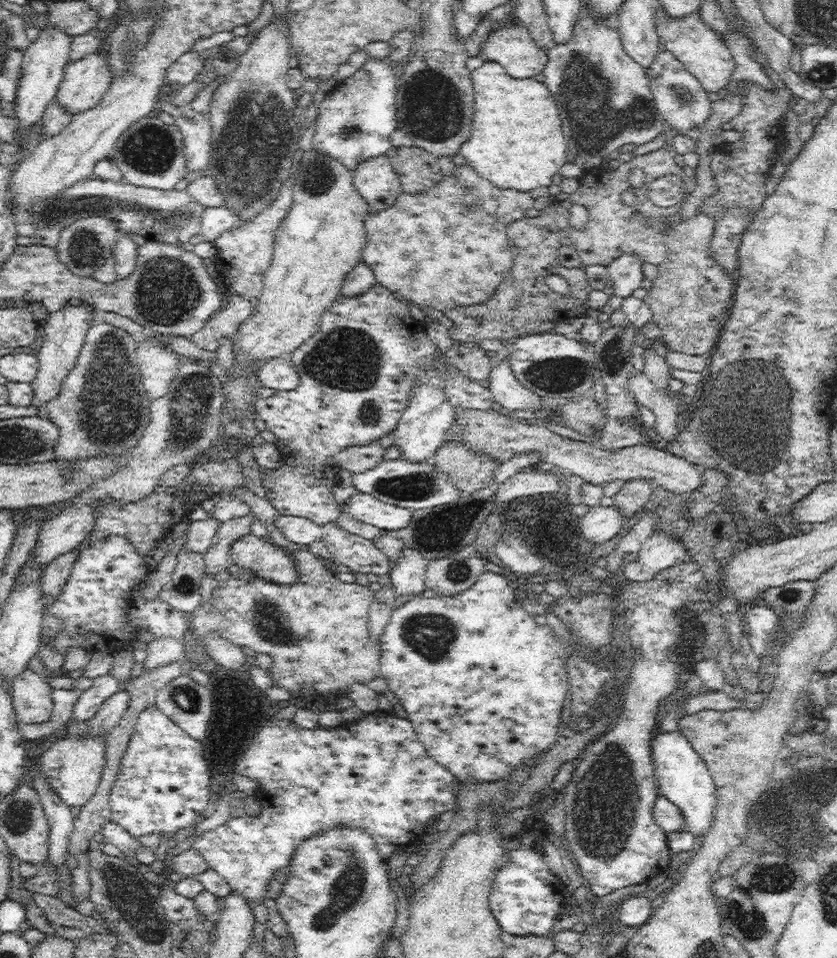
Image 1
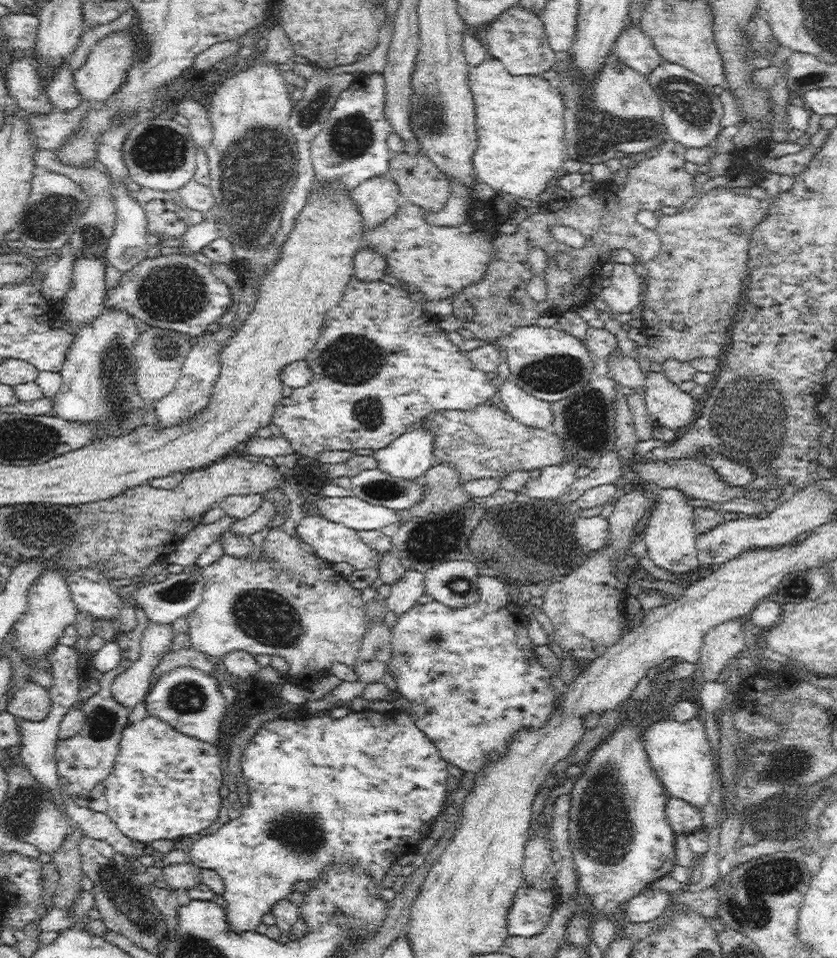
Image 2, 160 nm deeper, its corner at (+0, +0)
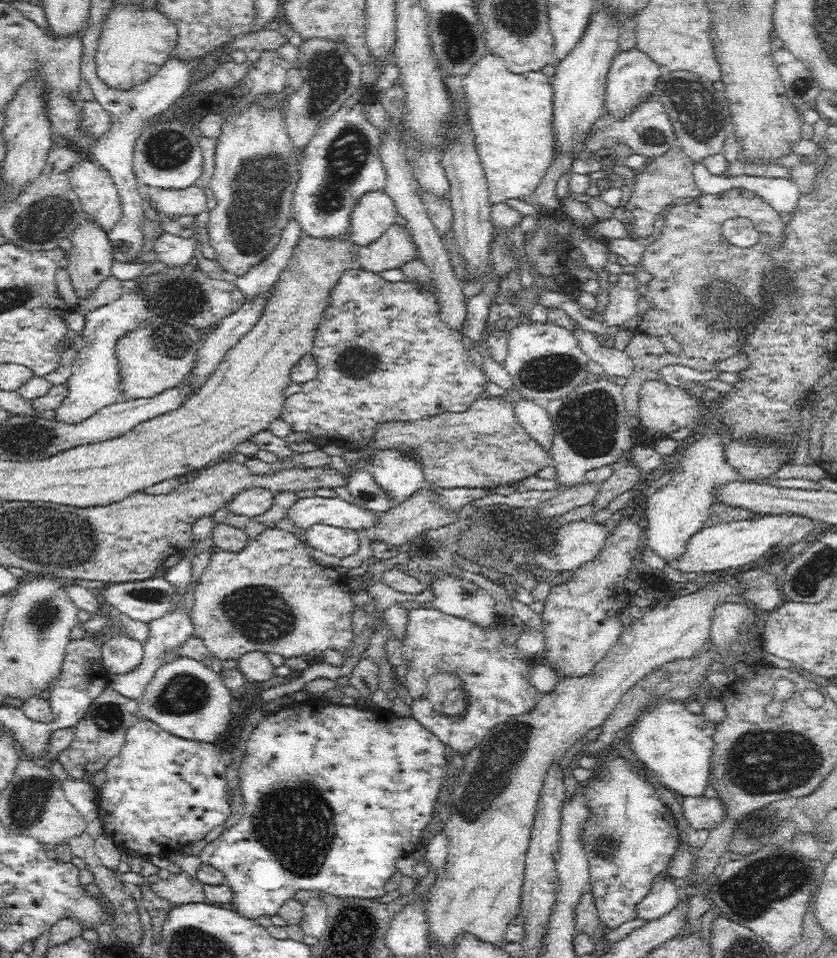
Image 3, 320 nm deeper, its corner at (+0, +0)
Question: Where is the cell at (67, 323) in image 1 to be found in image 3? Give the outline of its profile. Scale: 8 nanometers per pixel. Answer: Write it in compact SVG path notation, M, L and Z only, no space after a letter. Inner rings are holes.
M90 217L84 219L69 236L72 242L72 247L68 251L68 267L72 286L76 294L81 299L87 298L89 294L95 291L98 284L102 280L106 280L111 275L113 262L112 245L106 231L102 231L102 227L98 223L94 223Z

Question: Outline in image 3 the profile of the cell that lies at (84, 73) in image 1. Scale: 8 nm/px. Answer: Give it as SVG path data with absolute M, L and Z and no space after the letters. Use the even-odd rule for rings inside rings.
M113 3L100 31L95 59L97 76L113 90L132 89L152 79L152 76L160 71L169 58L173 57L177 47L178 29L176 29L176 25L156 7L152 5L142 7L142 3Z

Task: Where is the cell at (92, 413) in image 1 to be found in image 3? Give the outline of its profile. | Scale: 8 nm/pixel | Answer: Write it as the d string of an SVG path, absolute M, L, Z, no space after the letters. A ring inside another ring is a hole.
M135 288L124 292L117 300L87 312L85 318L86 326L81 338L84 338L86 344L72 362L71 376L66 382L68 396L51 414L56 420L66 424L78 424L101 408L123 400L115 346L121 336L140 328L141 322L151 318L151 313L148 310L148 299L140 289Z

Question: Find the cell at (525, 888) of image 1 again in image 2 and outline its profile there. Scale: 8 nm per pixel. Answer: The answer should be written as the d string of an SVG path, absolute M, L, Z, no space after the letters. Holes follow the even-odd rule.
M527 883L522 884L516 890L516 896L512 900L512 906L506 914L507 934L510 936L536 936L544 932L547 924L551 921L551 914L561 904L557 893L554 890L538 890L528 886Z

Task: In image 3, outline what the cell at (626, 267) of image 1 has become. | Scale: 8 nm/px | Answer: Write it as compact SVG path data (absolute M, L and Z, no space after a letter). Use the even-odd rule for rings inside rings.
M632 271L619 274L616 284L608 289L608 304L599 318L604 326L618 327L638 314L638 285L638 278Z

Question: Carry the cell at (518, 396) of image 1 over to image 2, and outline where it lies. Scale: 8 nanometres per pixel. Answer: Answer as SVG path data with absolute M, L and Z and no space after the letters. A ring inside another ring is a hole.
M509 379L496 393L499 394L498 404L504 406L518 422L532 428L551 429L553 410L550 402L528 394Z

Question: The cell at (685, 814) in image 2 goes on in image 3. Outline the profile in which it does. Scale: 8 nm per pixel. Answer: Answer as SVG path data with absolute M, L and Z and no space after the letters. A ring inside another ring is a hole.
M682 797L684 817L692 827L697 829L712 829L720 826L726 817L725 806L718 798Z

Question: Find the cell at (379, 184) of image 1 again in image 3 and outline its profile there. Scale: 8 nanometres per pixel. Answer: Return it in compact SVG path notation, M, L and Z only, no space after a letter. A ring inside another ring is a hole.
M385 190L365 193L350 214L349 240L356 247L366 247L394 225L397 208Z

